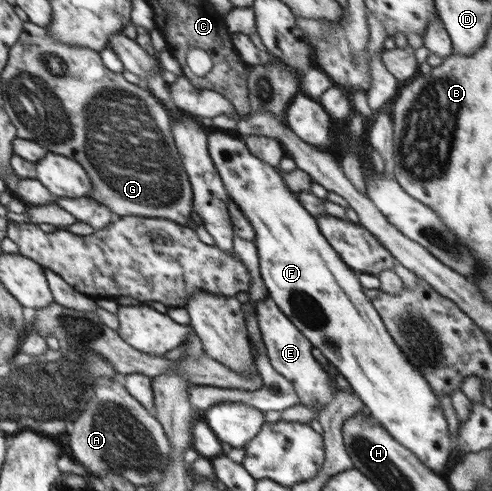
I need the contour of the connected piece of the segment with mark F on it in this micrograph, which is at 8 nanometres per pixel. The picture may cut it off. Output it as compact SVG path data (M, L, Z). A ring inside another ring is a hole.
M214 129L207 134L212 163L230 199L234 200L245 213L246 219L254 228L261 278L269 296L294 327L307 337L316 349L320 349L329 363L344 375L372 418L384 426L396 441L412 450L412 453L415 453L416 457L419 457L420 461L433 472L446 471L450 457L450 435L446 419L440 409L440 401L424 376L414 365L408 363L400 348L394 343L371 299L364 294L364 289L358 281L359 275L324 237L316 217L310 215L300 205L296 192L286 187L282 176L278 174L278 168L254 157L240 138L226 134L226 131L216 130L218 133L212 131Z

